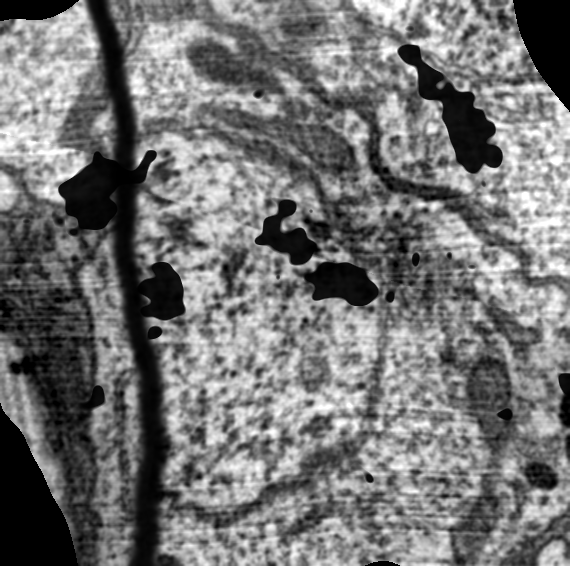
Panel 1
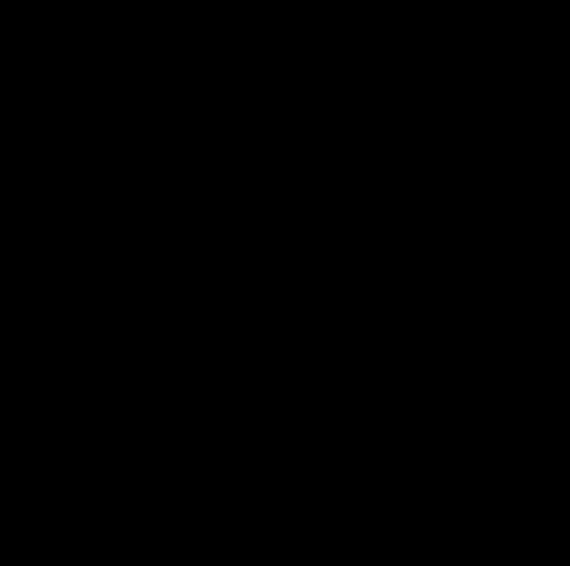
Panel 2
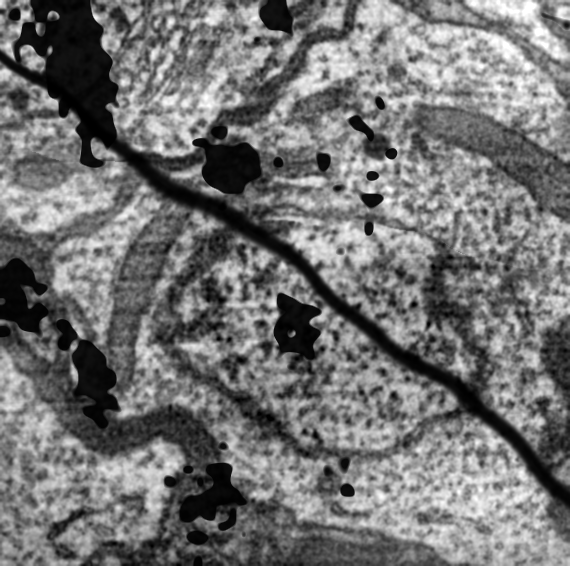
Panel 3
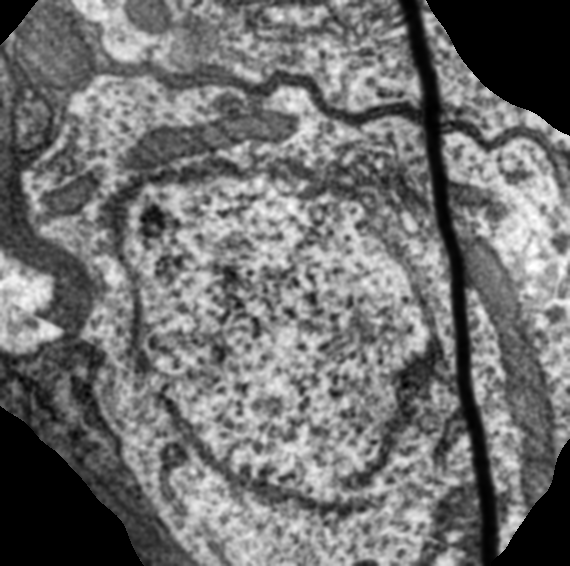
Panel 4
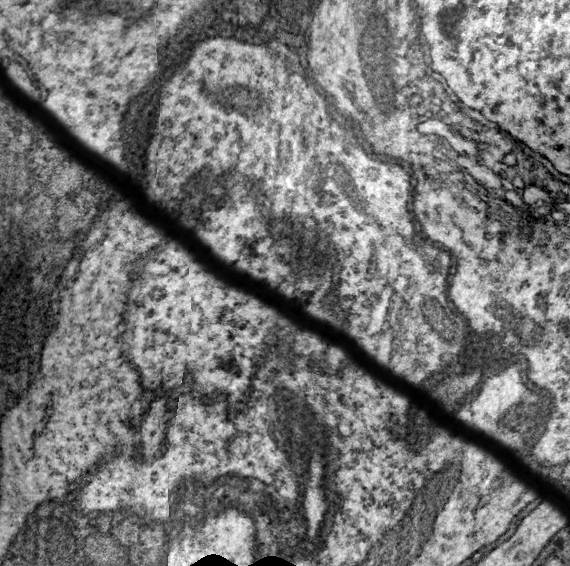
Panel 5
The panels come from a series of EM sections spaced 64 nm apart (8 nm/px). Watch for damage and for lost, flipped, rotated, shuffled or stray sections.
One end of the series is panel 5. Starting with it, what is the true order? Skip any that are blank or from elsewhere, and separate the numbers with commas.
5, 3, 4, 1

